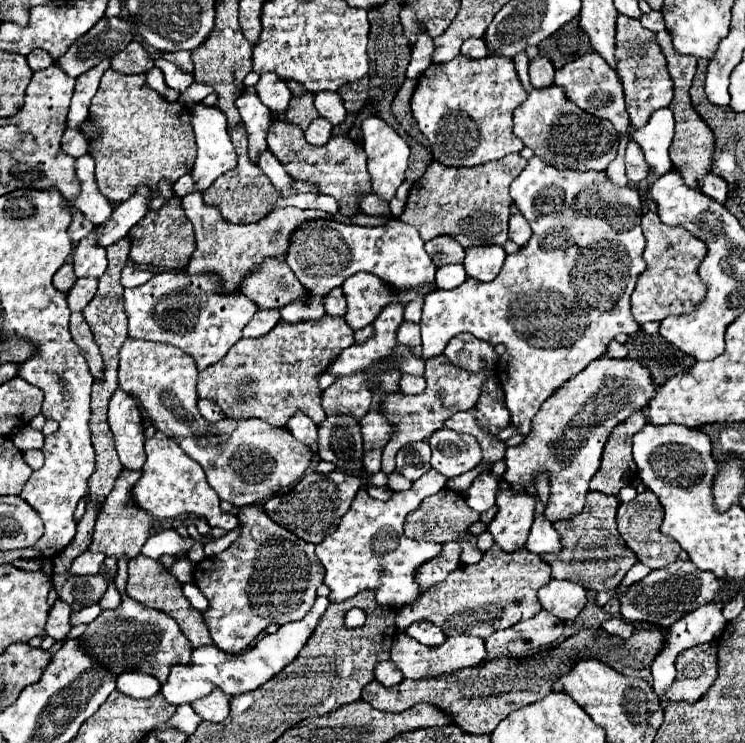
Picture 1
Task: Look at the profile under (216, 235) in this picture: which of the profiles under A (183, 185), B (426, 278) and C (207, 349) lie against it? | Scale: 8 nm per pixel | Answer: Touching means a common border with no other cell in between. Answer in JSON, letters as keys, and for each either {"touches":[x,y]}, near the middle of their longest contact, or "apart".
{"A":{"touches":[188,193]},"B":{"touches":[297,227]},"C":{"touches":[213,274]}}

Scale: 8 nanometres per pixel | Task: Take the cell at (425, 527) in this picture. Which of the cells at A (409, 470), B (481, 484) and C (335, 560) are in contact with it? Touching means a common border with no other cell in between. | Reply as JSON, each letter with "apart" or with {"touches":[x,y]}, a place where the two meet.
{"A":"apart","B":{"touches":[469,505]},"C":{"touches":[412,511]}}

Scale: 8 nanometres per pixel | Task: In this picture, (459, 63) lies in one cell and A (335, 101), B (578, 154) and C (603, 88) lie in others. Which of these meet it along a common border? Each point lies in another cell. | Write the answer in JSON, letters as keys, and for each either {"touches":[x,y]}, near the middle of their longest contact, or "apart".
{"A":"apart","B":{"touches":[512,122]},"C":"apart"}

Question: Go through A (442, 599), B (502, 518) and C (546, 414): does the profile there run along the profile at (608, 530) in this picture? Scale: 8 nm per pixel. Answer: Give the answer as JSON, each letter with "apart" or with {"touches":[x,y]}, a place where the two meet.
{"A":{"touches":[546,563]},"B":"apart","C":{"touches":[577,513]}}

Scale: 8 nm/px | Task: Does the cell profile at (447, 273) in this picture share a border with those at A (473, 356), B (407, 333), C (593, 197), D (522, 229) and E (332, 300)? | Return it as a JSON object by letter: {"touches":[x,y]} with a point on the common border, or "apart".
{"A":"apart","B":"apart","C":{"touches":[454,288]},"D":"apart","E":"apart"}

